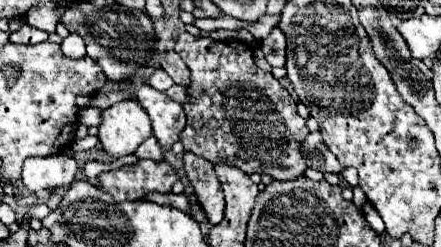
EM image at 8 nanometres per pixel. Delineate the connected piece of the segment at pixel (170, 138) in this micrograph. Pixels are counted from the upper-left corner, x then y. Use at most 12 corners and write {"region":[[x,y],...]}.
{"region":[[143,84],[135,100],[153,122],[163,150],[185,128],[183,106],[165,92]]}

